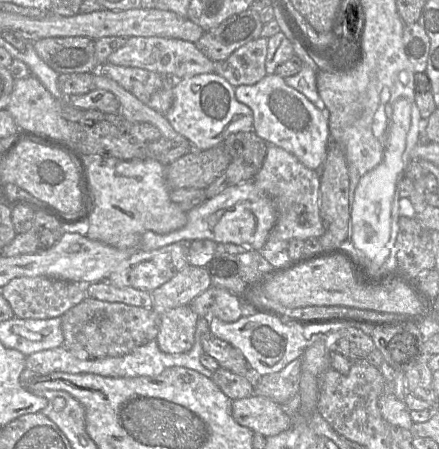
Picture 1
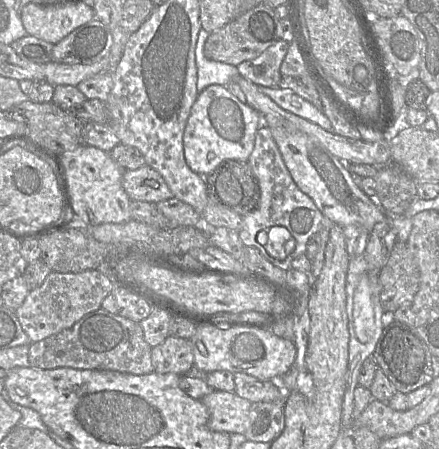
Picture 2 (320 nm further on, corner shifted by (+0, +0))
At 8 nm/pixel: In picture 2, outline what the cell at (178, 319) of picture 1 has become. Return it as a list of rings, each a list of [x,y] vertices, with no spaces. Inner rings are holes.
[[[168,336],[163,343],[151,349],[154,372],[186,375],[194,366],[190,339]]]

